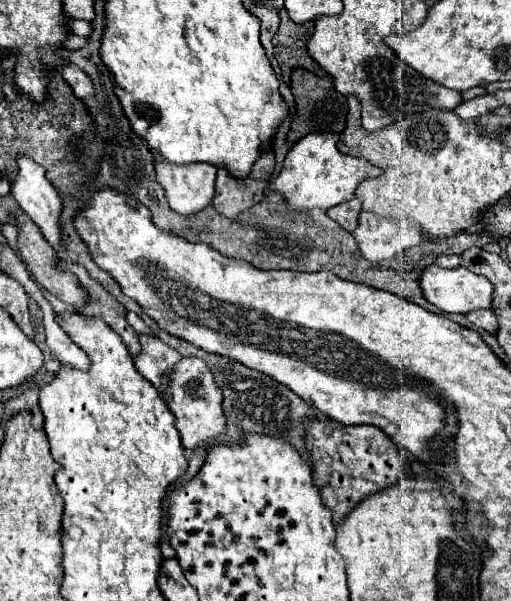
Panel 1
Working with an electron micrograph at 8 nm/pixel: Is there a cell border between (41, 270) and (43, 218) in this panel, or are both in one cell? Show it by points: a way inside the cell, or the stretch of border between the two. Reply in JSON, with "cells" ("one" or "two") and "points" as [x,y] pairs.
{"cells":"two","points":[[19,207],[40,228],[42,236],[59,255]]}

